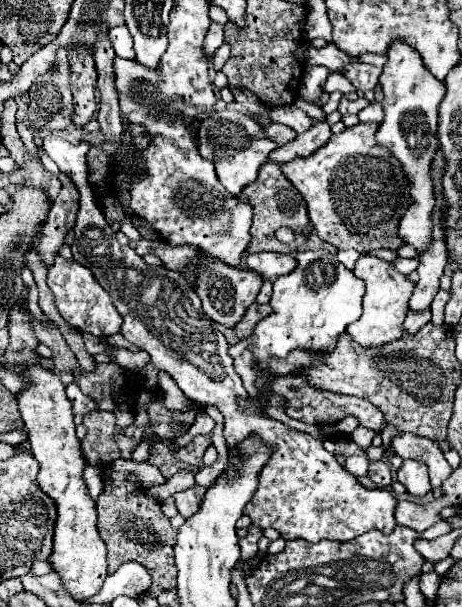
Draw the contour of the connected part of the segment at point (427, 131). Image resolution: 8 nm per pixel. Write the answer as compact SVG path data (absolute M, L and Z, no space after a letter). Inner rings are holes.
M392 40L386 56L388 56L388 62L384 64L384 72L380 76L380 86L384 92L382 106L386 116L376 132L376 140L402 162L404 172L412 182L412 188L410 188L412 206L400 220L400 236L404 238L406 244L412 244L418 252L422 252L430 240L430 212L434 204L430 164L438 148L438 138L436 138L438 106L444 98L446 86L424 68L420 54L406 42Z

